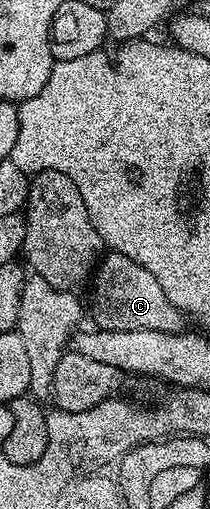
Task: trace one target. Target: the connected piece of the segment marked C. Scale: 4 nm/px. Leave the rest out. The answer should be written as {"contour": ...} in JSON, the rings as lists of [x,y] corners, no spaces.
{"contour":[[[107,250],[98,260],[93,272],[94,288],[88,299],[88,315],[94,318],[93,326],[103,331],[131,331],[132,329],[156,329],[157,331],[180,331],[184,316],[168,301],[160,281],[144,265],[124,257],[124,253]]]}

